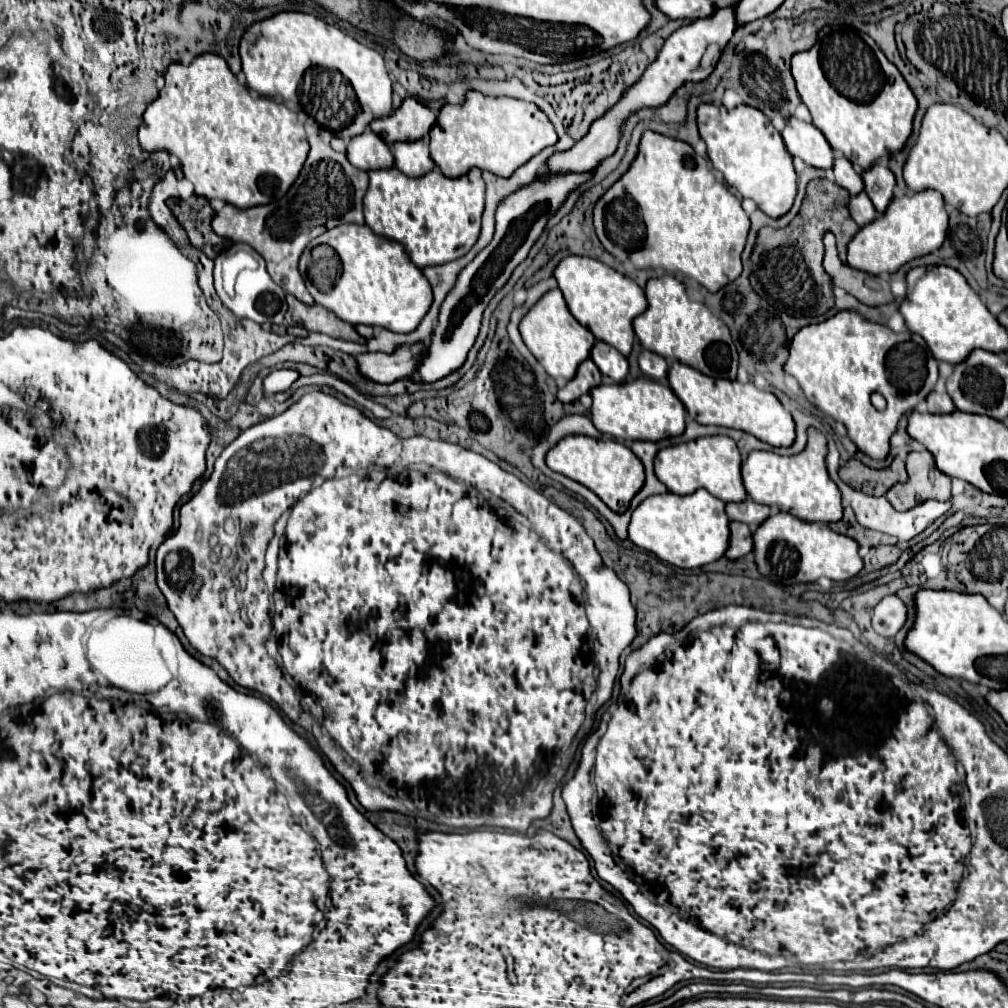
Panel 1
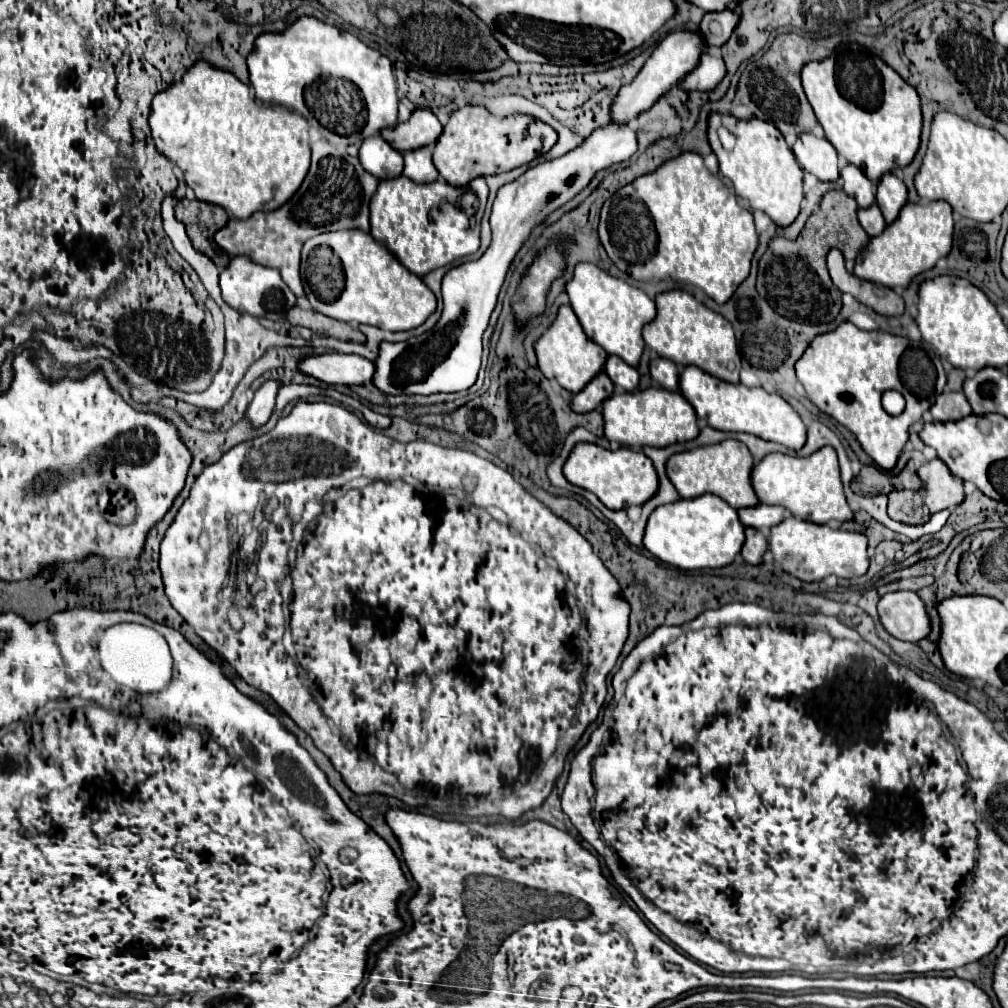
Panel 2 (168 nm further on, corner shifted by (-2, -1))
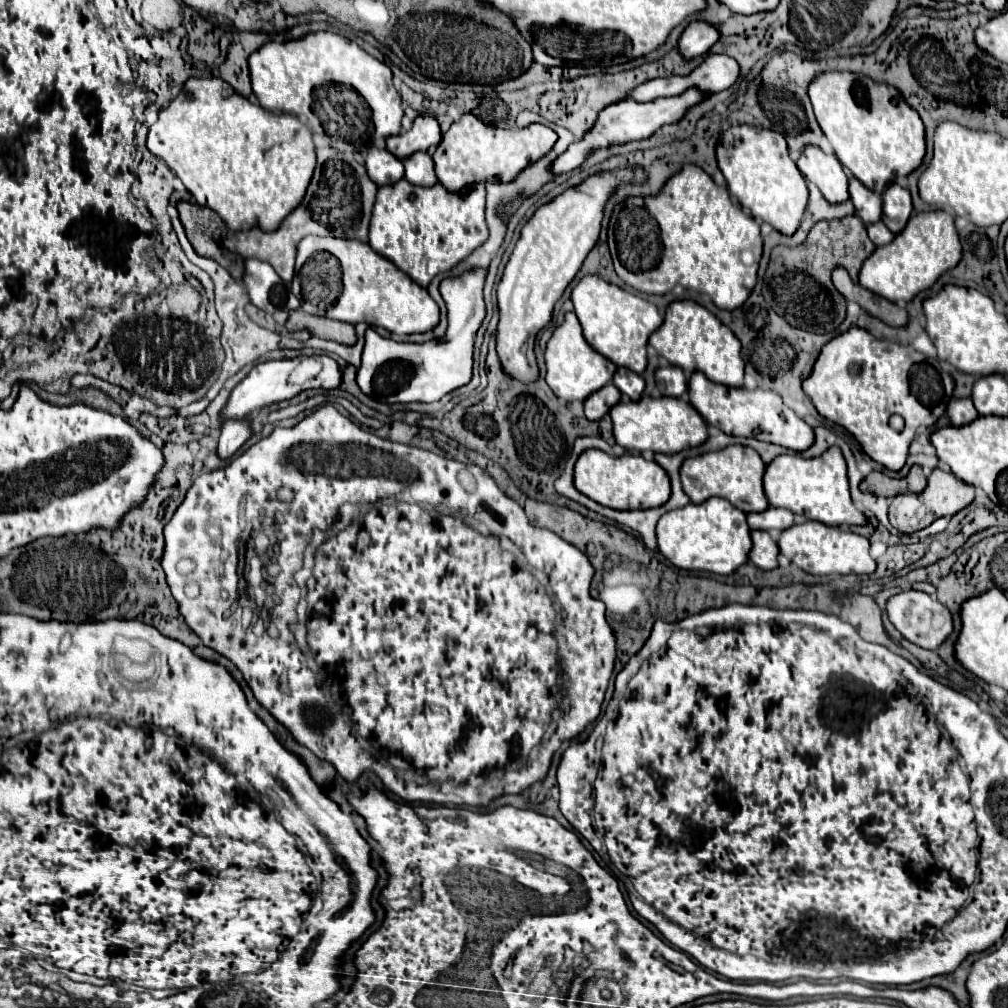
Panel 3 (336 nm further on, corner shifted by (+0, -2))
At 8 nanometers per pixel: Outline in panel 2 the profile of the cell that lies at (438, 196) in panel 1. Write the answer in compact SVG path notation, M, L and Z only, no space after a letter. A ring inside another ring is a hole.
M406 176L380 180L370 202L370 234L384 244L402 266L424 278L428 272L474 254L480 246L480 220L488 198L484 178L474 178L468 186L448 186L444 180L416 184ZM444 186L444 188L434 188Z

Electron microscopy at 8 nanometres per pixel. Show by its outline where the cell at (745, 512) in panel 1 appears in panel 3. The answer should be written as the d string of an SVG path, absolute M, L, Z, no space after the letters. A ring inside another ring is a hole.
M768 507L766 511L760 511L760 513L748 513L750 529L762 529L762 531L768 531L768 533L780 533L786 527L790 527L792 523L794 523L794 513L790 513L788 509Z

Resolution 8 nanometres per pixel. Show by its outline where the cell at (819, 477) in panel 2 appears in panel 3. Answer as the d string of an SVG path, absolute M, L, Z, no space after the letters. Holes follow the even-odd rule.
M838 447L814 459L794 455L778 455L764 473L764 493L770 507L786 507L788 511L824 525L866 525L866 517L854 507L848 491L846 461Z

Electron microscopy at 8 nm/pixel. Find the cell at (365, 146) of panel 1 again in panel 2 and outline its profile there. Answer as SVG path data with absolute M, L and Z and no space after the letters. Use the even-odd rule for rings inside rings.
M372 136L362 142L360 162L378 180L400 176L404 168L402 154L396 152L392 146L388 146L388 142L382 140L380 136Z

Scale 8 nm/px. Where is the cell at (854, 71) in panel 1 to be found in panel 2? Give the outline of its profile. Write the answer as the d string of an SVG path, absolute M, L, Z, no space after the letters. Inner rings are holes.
M838 50L836 56L808 62L802 68L802 86L836 152L876 184L884 172L904 168L914 160L922 130L920 98L878 56L856 54Z

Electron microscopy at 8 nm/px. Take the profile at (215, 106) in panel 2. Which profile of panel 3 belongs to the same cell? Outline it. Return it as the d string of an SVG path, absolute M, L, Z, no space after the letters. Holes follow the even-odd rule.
M190 77L182 91L178 93L178 97L174 97L168 107L158 115L158 121L150 127L148 133L148 149L150 153L154 153L156 157L164 159L166 165L180 177L180 181L184 183L184 187L194 195L194 199L200 205L206 205L210 209L214 209L232 231L242 231L242 229L250 229L254 225L260 225L260 229L274 229L280 225L280 221L298 205L298 201L302 201L304 193L306 193L306 185L310 183L310 177L314 173L314 165L316 165L316 153L314 153L314 143L312 143L312 133L308 125L302 125L294 115L288 113L280 113L278 111L268 111L264 109L257 99L257 105L252 105L246 97L238 95L230 85L226 85L226 81L222 79L208 79L208 77Z

